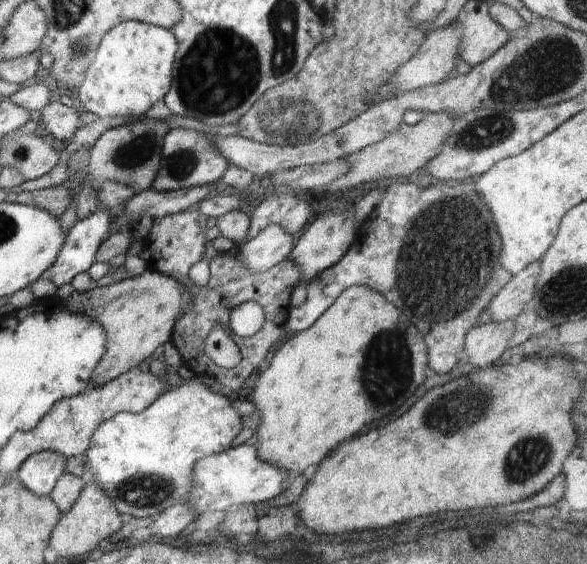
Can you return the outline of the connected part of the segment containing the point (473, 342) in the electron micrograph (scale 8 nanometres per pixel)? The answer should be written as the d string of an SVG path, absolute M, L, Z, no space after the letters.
M512 320L490 321L475 326L465 336L462 358L476 365L476 368L491 365L509 347L514 331L515 324Z

